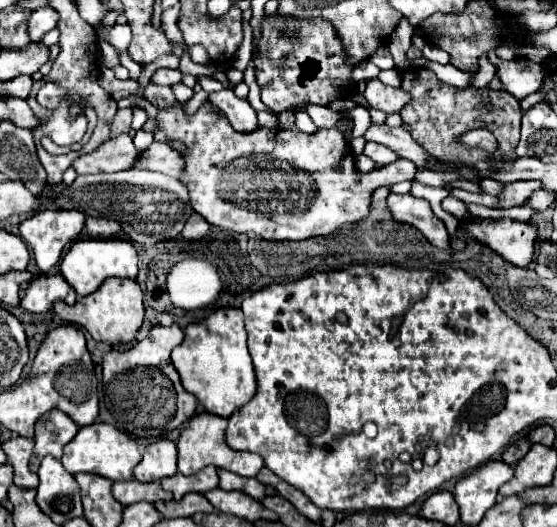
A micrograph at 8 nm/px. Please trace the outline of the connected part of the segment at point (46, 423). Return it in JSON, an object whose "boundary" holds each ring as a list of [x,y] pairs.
{"boundary":[[[49,410],[49,414],[43,414],[35,426],[35,452],[31,458],[31,470],[37,472],[39,462],[47,454],[61,458],[63,446],[75,438],[77,430],[79,426],[61,410]]]}

